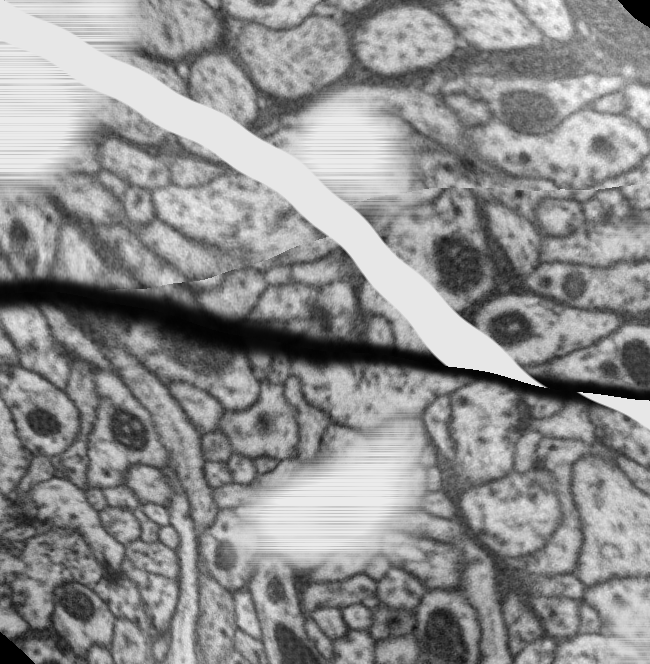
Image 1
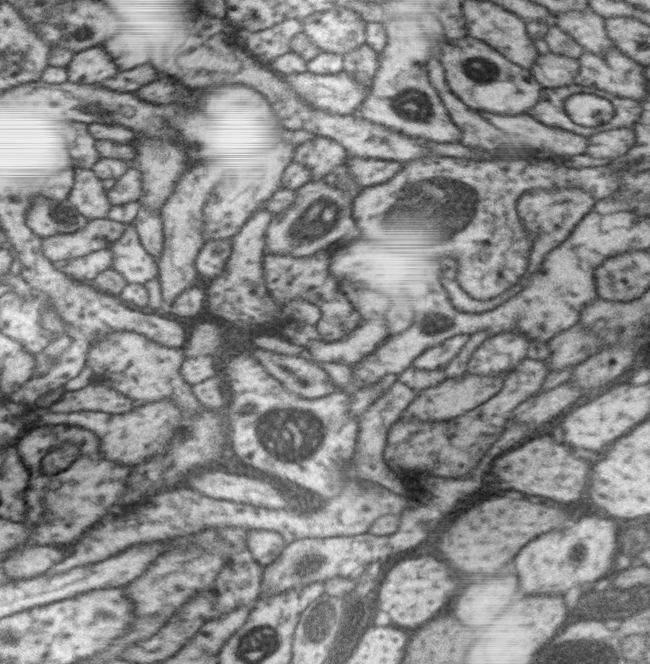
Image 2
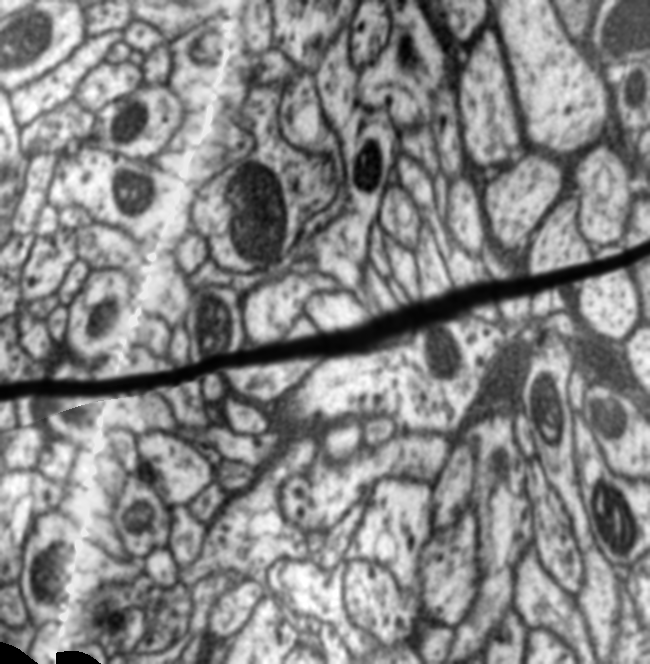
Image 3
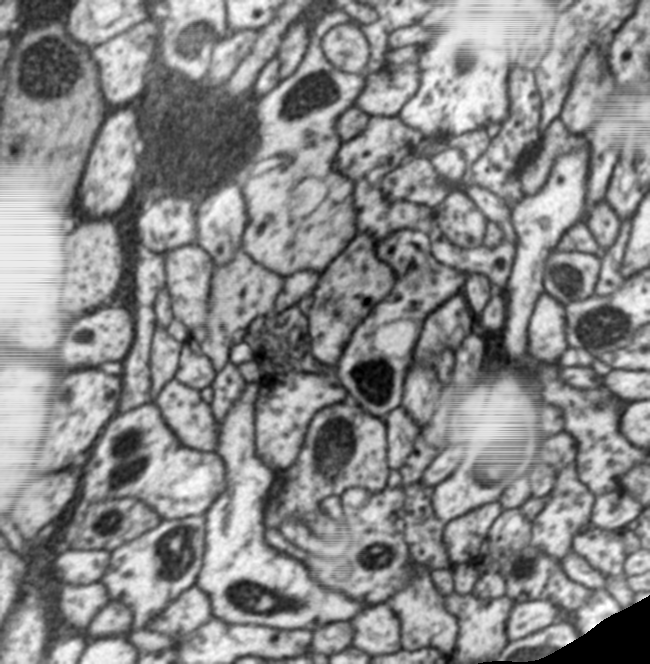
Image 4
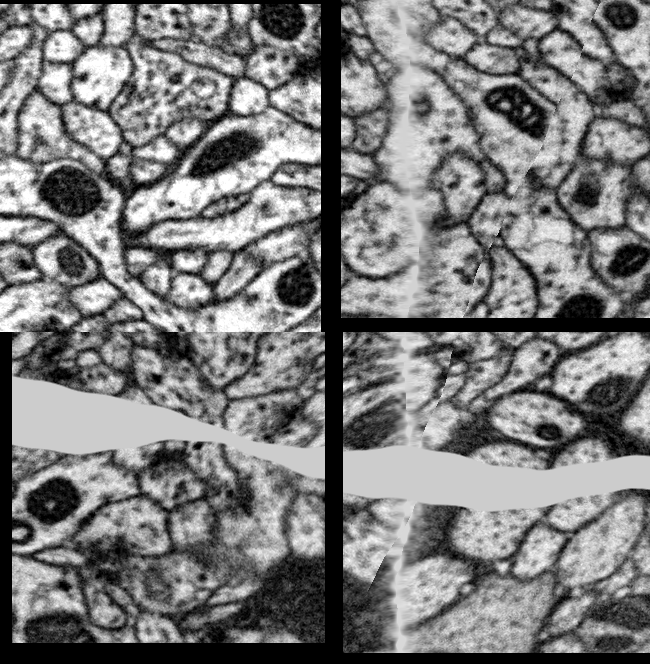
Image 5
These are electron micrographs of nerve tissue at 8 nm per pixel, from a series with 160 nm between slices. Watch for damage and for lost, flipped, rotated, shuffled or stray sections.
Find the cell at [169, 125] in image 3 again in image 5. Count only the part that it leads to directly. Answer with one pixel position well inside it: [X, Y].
[449, 36]

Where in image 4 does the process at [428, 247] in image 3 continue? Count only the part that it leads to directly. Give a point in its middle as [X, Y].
[187, 273]

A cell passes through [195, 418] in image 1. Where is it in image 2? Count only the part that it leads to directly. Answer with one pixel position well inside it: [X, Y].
[367, 172]

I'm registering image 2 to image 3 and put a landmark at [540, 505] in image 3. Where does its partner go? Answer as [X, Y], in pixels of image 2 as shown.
[227, 578]

